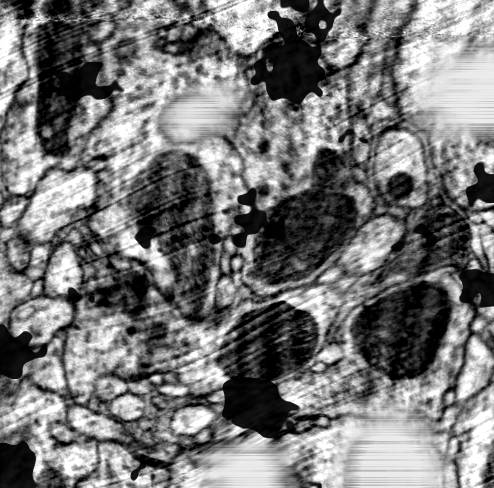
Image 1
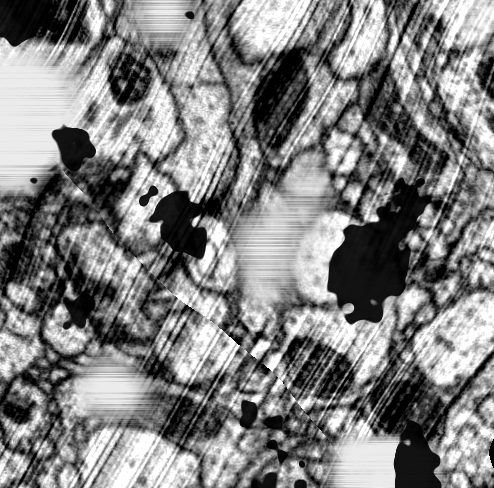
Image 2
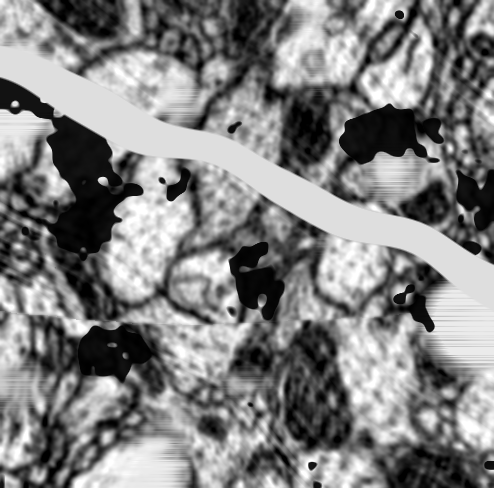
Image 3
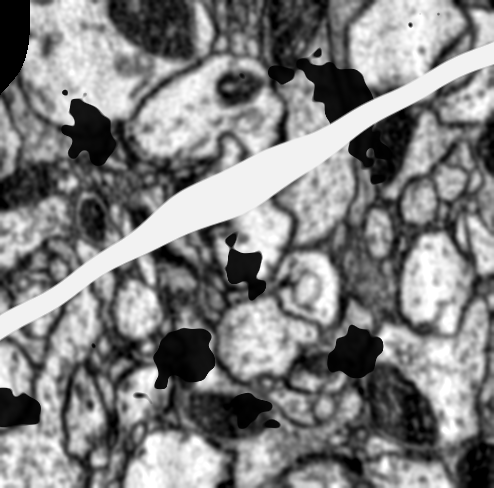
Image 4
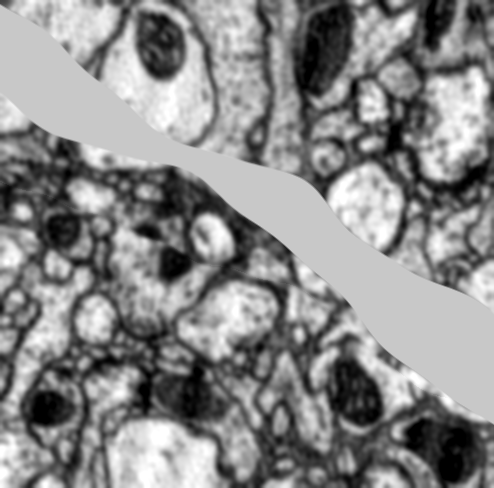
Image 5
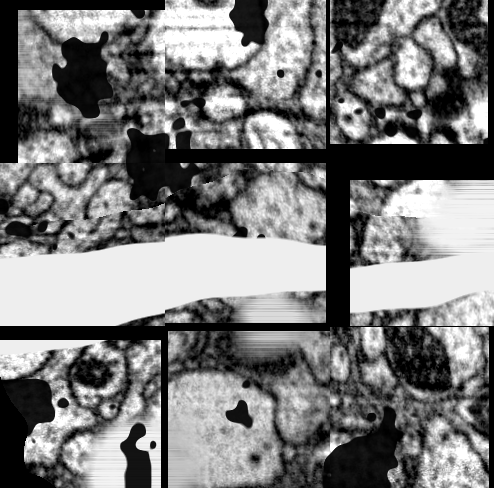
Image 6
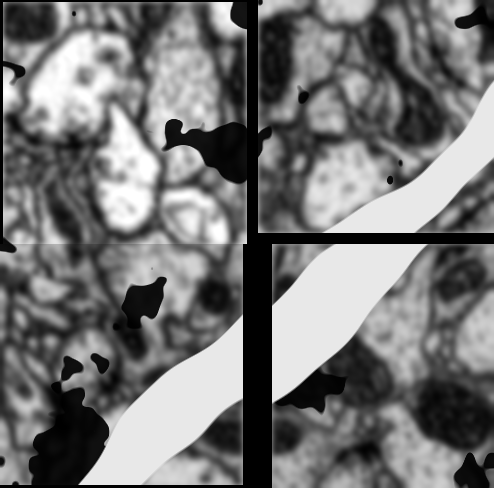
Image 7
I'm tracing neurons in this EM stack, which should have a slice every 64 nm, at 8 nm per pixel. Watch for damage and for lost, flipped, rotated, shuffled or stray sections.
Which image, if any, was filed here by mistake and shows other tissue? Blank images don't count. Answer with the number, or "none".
1

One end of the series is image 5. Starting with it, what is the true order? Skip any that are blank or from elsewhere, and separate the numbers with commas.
5, 6, 2, 4, 7, 3

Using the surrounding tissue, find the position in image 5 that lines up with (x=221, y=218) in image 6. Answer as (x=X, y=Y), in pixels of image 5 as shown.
(x=168, y=340)

